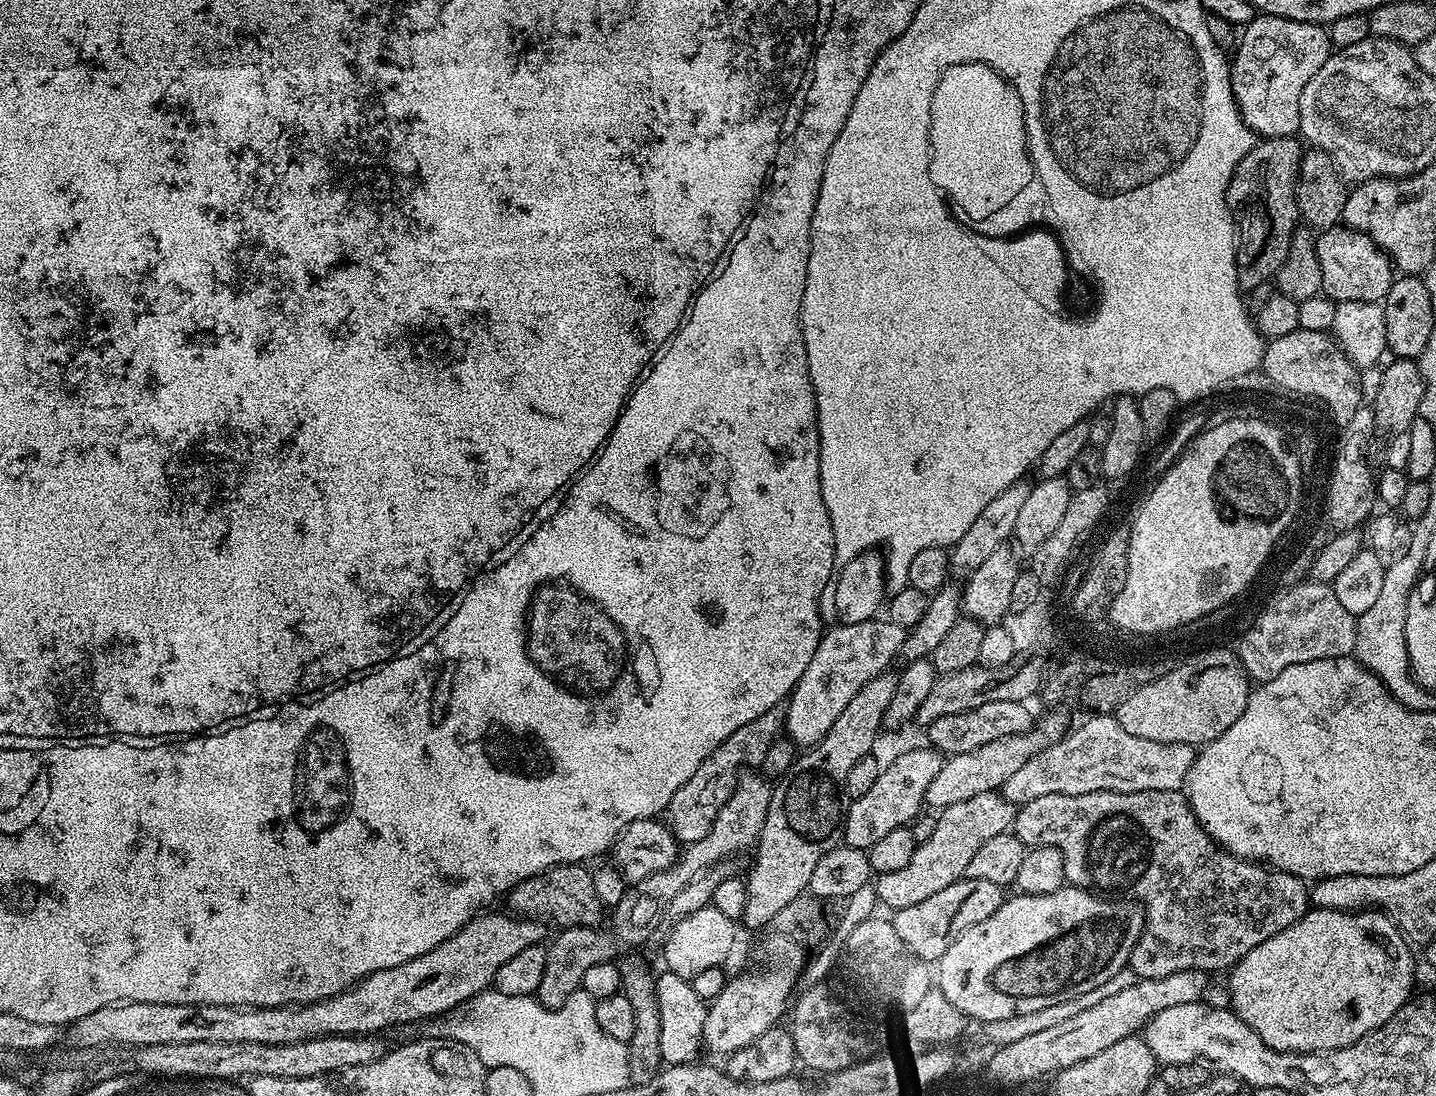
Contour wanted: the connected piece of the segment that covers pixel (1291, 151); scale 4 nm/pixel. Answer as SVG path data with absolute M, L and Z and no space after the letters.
M1269 136L1253 143L1252 149L1238 164L1228 187L1228 211L1236 221L1238 247L1236 249L1236 273L1241 289L1251 290L1259 284L1267 284L1276 271L1284 265L1290 254L1292 236L1301 223L1300 211L1296 205L1296 179L1300 177L1300 159L1305 149L1296 136Z

